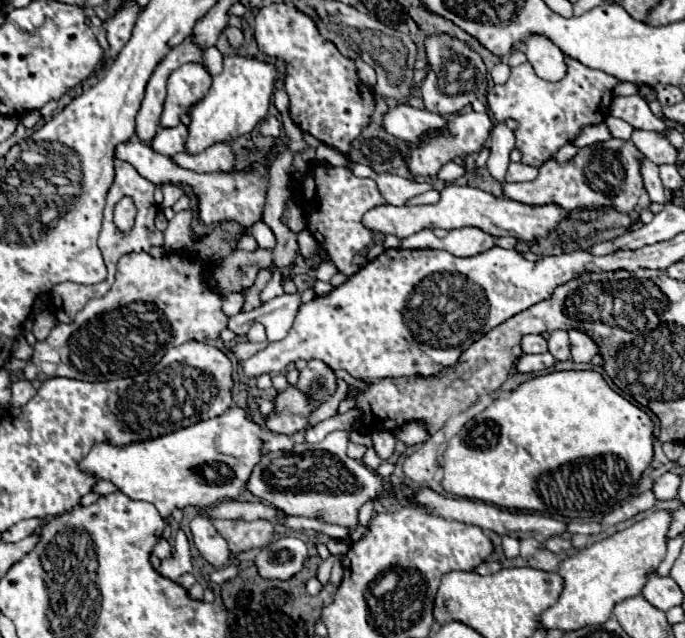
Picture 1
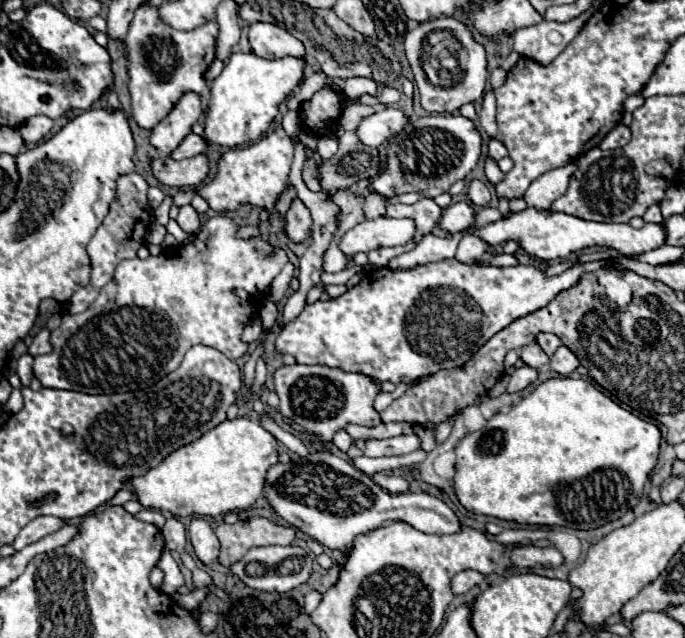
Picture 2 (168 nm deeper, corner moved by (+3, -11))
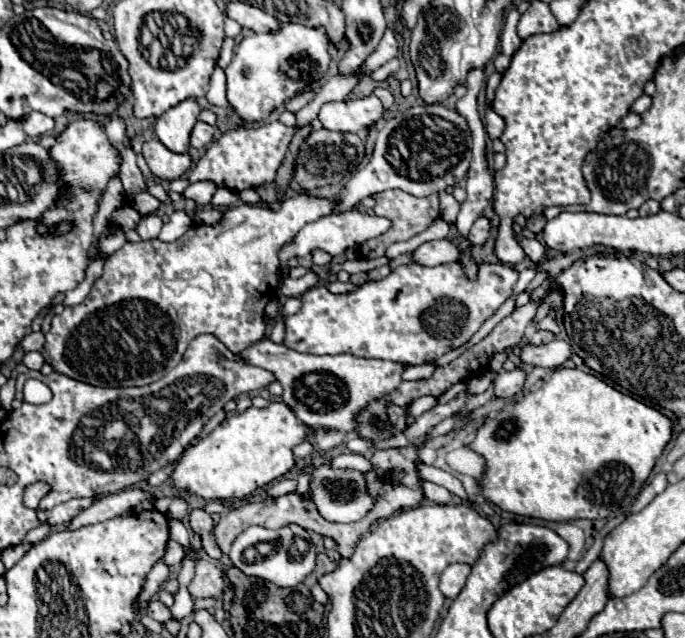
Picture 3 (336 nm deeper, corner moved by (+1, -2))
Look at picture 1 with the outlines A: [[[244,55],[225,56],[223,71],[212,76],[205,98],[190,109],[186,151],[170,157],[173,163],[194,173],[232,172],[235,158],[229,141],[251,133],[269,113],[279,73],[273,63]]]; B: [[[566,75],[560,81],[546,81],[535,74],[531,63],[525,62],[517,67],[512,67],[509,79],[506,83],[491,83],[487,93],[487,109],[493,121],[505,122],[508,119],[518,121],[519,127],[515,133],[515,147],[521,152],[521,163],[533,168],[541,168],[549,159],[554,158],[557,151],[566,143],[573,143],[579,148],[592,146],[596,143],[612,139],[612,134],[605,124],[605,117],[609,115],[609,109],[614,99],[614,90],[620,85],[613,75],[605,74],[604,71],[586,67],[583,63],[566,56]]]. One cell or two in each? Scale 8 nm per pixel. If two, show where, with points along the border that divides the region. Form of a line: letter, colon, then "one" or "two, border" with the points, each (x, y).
A: two, border (228, 142), (215, 142), (201, 152), (192, 153), (186, 151)
B: two, border (603, 122), (585, 126), (572, 141)

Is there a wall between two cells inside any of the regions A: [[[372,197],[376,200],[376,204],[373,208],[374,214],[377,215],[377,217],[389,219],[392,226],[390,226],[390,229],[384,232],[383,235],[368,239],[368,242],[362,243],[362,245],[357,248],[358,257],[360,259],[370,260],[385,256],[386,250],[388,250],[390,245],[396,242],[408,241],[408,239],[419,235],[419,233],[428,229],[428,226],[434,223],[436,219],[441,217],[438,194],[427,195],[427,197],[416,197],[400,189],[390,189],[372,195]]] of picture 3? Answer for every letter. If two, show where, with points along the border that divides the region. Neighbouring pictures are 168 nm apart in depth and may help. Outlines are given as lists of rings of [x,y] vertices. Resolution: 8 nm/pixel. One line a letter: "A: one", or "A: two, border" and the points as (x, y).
A: one

